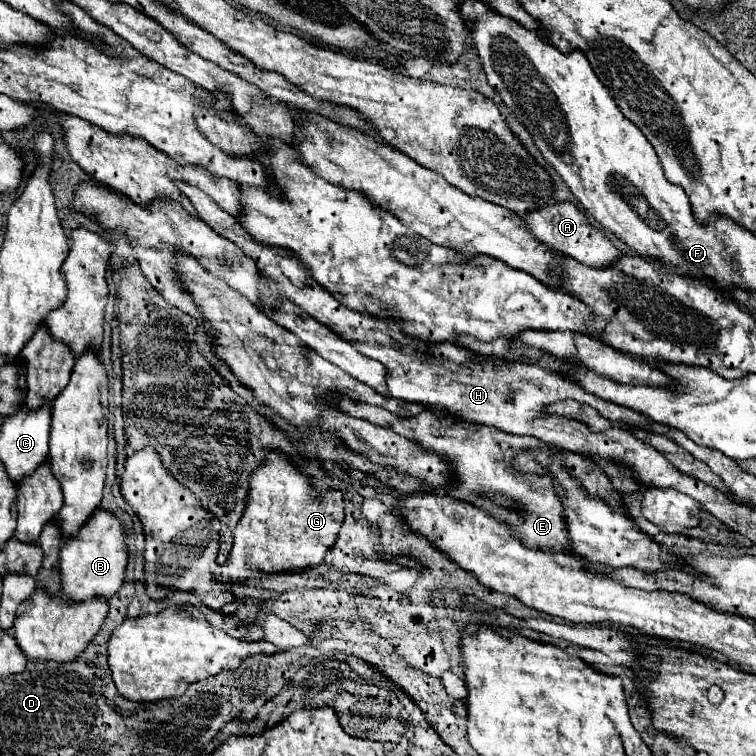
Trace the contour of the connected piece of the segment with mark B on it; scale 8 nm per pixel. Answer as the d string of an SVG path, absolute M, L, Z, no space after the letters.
M96 508L96 512L80 526L76 536L66 538L60 552L62 596L66 600L88 600L92 596L112 598L124 584L128 564L128 532L124 522L110 510Z

